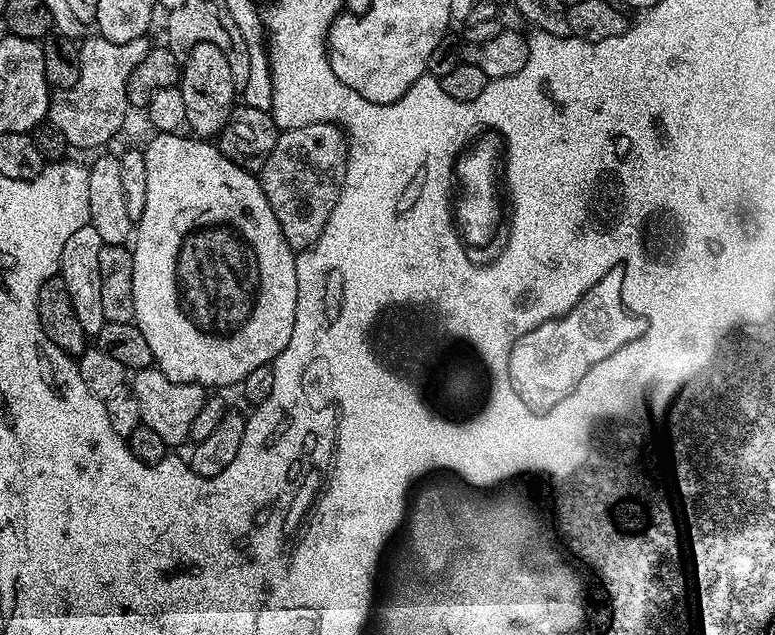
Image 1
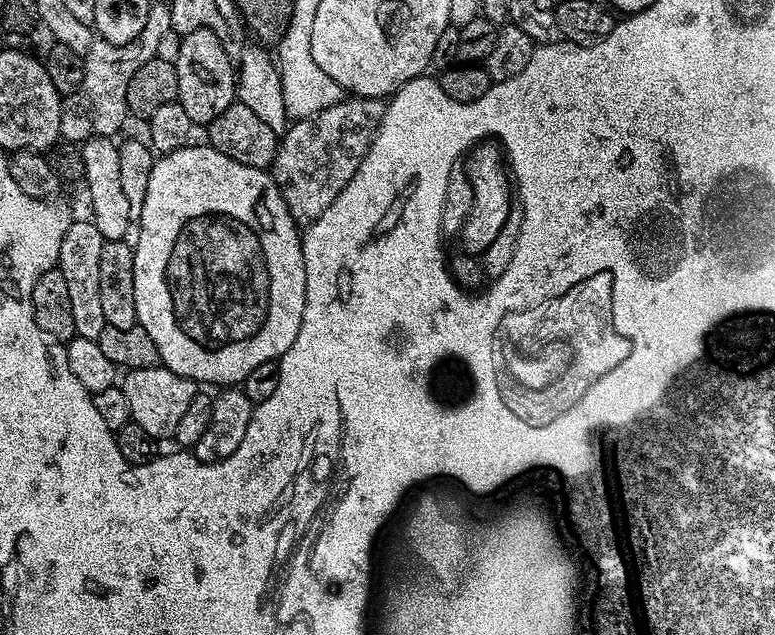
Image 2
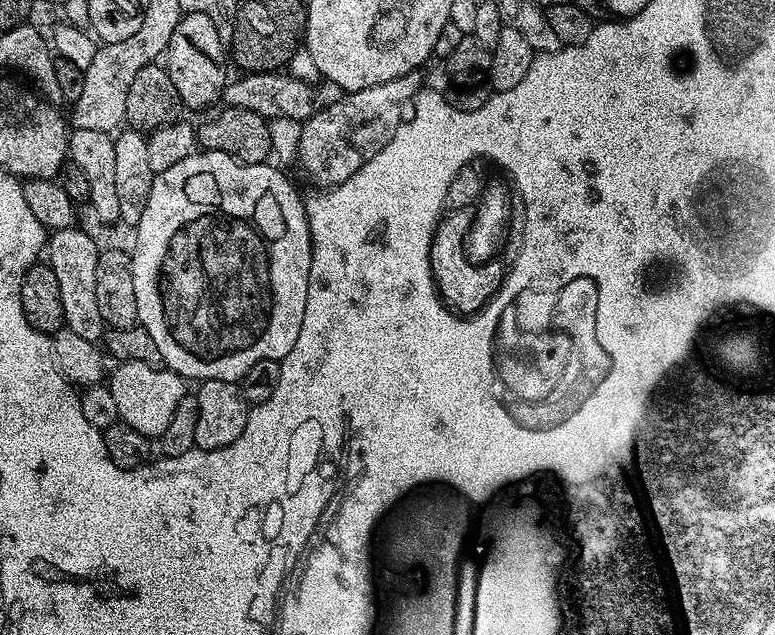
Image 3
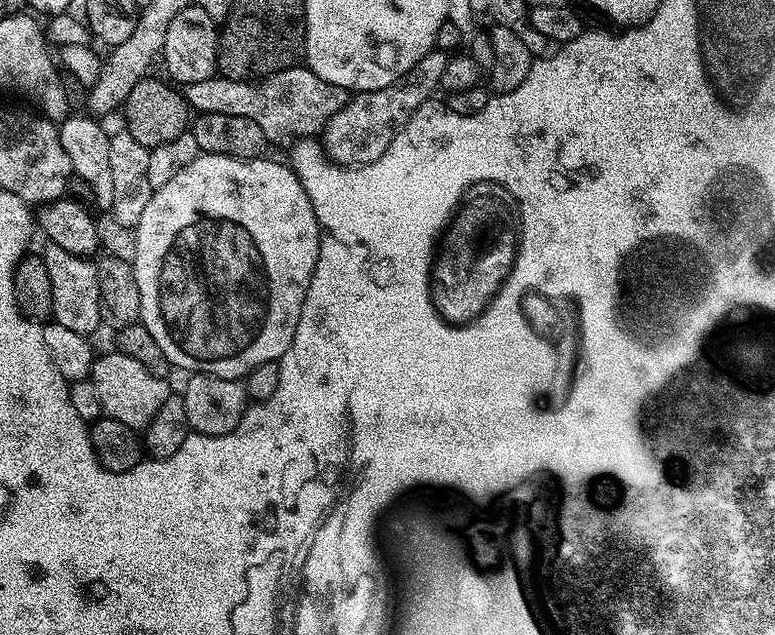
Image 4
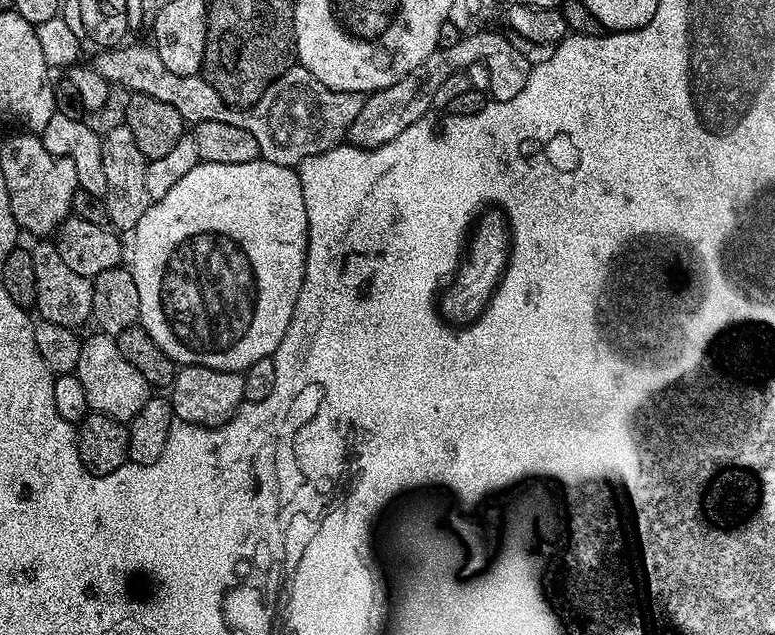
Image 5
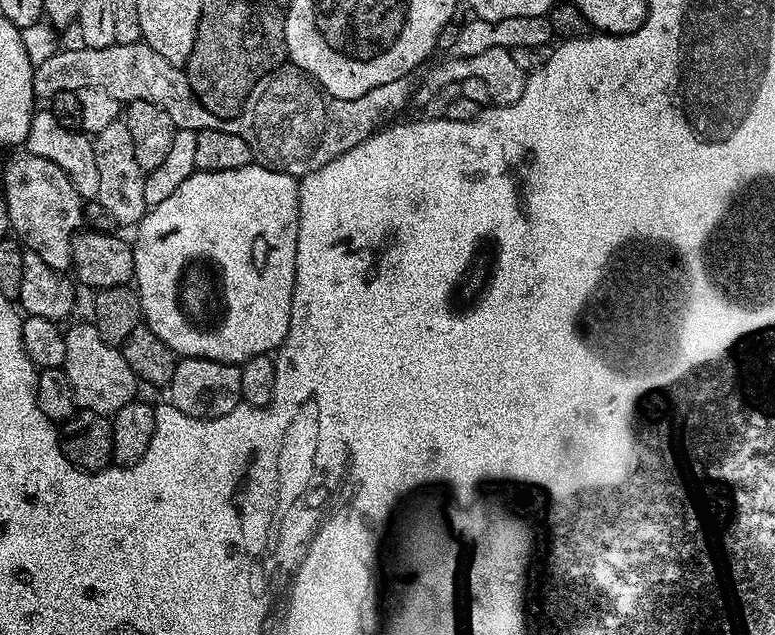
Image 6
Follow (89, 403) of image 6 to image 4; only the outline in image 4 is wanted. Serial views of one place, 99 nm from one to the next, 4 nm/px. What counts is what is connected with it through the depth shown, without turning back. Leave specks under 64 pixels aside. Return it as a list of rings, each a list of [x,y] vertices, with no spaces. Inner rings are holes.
[[[109,350],[105,356],[97,355],[92,362],[91,382],[98,392],[98,402],[102,402],[104,416],[110,420],[117,420],[126,426],[137,430],[147,428],[149,422],[162,410],[162,402],[170,395],[168,380],[156,376],[142,362],[134,358],[126,358],[126,354]]]

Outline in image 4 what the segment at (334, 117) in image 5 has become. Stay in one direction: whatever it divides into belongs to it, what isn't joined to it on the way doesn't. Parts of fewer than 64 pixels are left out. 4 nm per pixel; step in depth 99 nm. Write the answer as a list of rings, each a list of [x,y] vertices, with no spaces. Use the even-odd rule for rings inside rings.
[[[293,66],[273,76],[267,76],[265,80],[259,82],[231,80],[217,74],[206,82],[185,85],[182,94],[189,107],[197,113],[238,114],[242,118],[250,118],[250,122],[258,122],[258,126],[262,126],[262,134],[266,134],[268,143],[272,146],[276,144],[291,146],[297,142],[307,141],[309,138],[319,137],[330,122],[330,118],[334,118],[334,114],[338,114],[338,110],[342,110],[342,106],[346,106],[346,102],[350,99],[347,88],[334,86],[318,78],[318,74],[314,74],[307,66]]]

